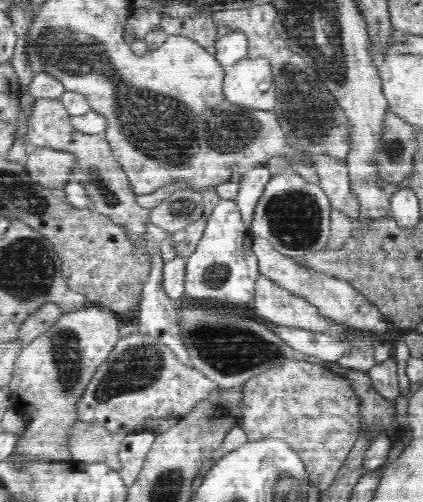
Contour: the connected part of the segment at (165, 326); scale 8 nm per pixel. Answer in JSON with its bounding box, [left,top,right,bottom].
[136,247,191,366]

